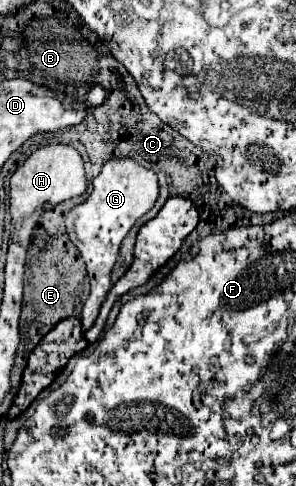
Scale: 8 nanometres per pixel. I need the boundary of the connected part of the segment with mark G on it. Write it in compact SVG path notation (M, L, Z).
M132 158L108 160L104 164L102 172L92 180L92 186L94 188L92 188L88 200L74 206L66 216L66 232L68 232L70 240L74 242L74 246L80 250L80 254L86 262L88 276L90 276L90 296L82 308L82 328L84 330L88 330L94 324L94 320L100 312L100 306L102 306L108 290L112 288L110 272L118 258L120 242L126 238L126 234L134 226L134 222L154 206L158 192L160 192L156 174L150 168L136 164Z

